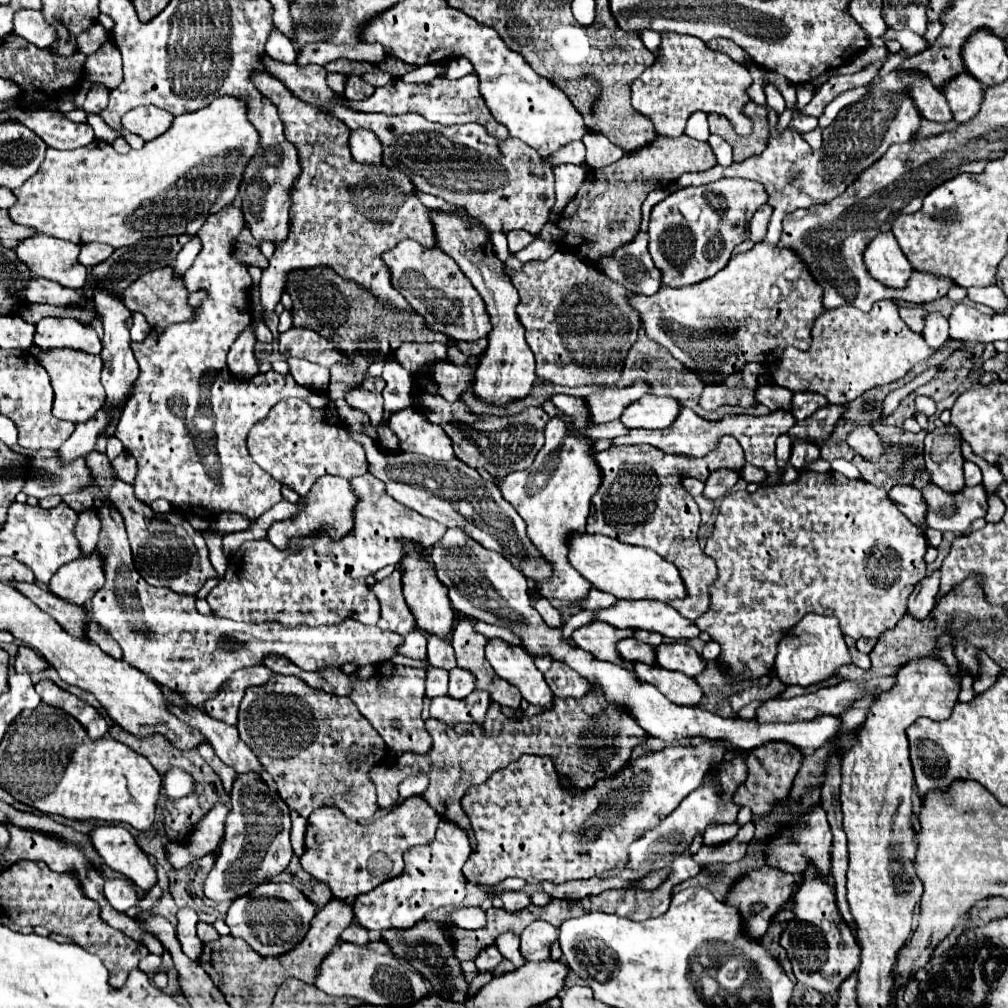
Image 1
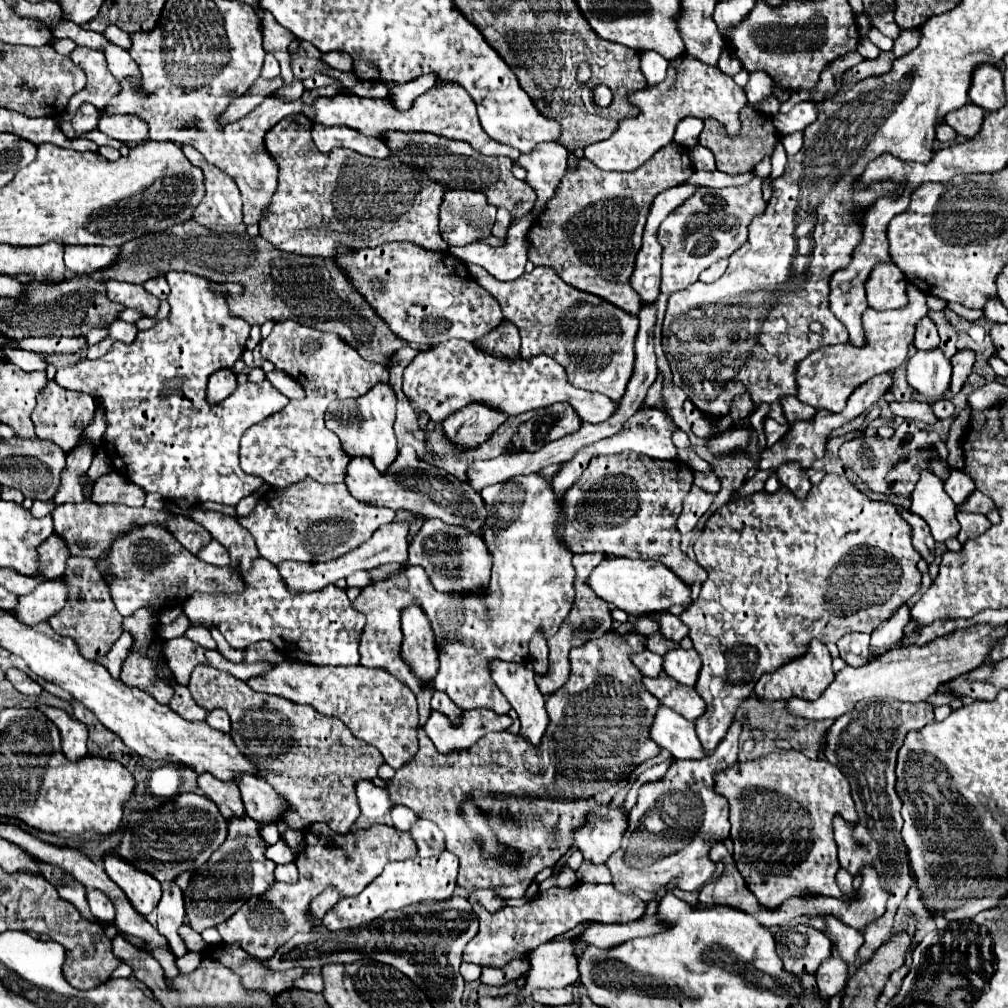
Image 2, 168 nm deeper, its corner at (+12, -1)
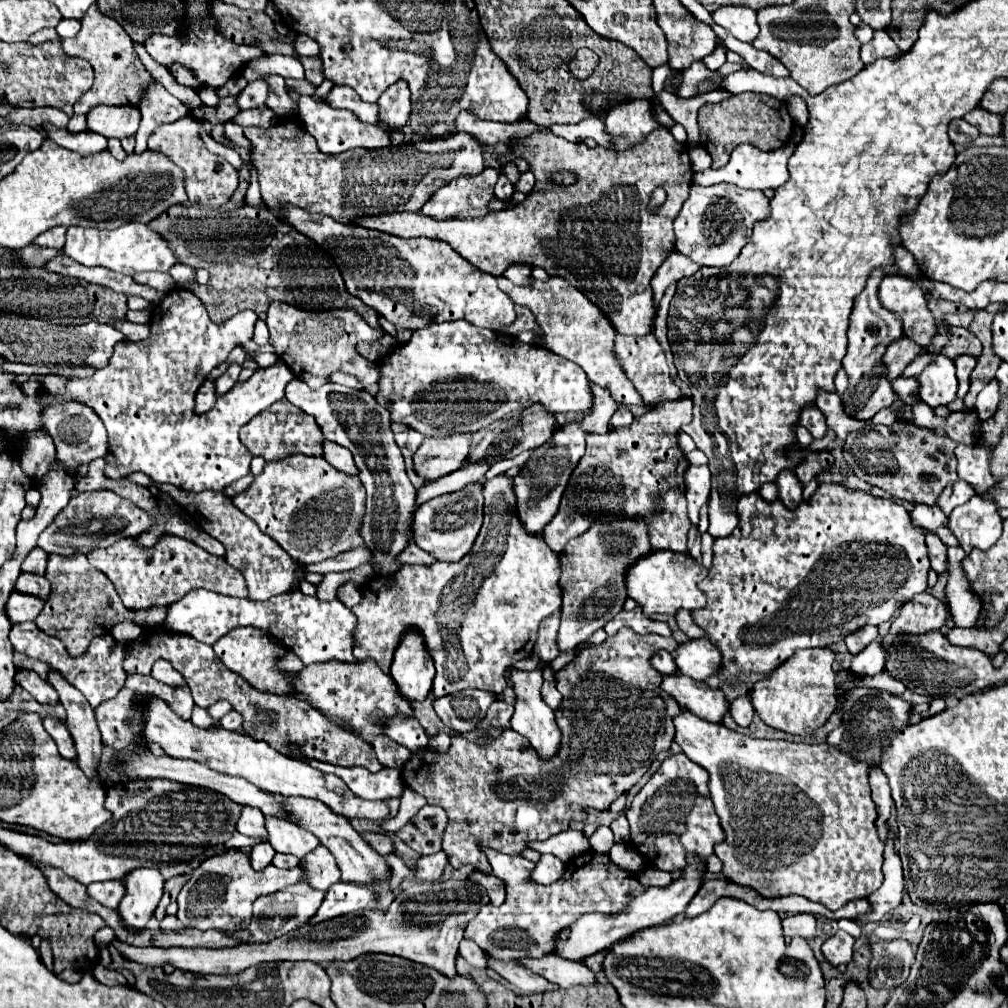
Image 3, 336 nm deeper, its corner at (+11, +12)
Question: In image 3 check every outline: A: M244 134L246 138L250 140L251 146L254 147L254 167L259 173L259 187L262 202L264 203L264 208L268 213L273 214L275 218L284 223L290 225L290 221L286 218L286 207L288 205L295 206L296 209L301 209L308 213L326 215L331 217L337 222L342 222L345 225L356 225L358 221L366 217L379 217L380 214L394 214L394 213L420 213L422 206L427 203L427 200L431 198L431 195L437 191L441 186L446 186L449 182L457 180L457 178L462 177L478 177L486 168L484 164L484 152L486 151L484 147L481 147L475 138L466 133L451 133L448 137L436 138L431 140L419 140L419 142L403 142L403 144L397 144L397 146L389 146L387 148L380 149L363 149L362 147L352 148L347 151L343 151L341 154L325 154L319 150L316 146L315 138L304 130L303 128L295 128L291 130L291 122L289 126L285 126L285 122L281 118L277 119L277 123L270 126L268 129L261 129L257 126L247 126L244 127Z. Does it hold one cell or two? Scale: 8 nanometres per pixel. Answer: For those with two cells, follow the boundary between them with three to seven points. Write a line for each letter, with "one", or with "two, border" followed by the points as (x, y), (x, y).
A: one

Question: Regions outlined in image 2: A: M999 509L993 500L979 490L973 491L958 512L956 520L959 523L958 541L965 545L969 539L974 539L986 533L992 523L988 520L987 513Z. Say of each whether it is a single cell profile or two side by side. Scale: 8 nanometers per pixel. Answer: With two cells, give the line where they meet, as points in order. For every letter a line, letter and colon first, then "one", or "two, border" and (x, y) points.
A: two, border (959, 510), (973, 512), (986, 515)

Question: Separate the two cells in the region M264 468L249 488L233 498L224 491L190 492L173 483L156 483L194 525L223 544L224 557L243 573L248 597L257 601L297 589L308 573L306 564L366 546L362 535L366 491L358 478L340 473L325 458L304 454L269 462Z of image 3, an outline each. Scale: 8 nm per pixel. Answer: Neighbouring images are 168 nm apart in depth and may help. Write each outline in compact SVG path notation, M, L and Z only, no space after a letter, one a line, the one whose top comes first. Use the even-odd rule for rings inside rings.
M304 454L269 462L264 468L249 488L232 498L233 505L292 558L306 566L366 546L362 535L366 491L358 478L340 473L325 458Z
M156 483L160 493L179 505L181 512L192 519L192 523L214 536L224 546L224 557L233 568L239 569L247 581L248 597L265 601L278 594L285 594L297 589L305 579L306 567L292 558L273 538L261 532L251 518L233 505L232 498L224 491L190 492L175 486L173 483Z

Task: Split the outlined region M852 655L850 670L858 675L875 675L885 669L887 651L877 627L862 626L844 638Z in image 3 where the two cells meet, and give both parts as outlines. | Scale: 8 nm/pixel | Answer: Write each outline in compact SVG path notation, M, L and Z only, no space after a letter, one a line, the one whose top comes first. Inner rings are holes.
M862 626L858 628L857 631L849 633L849 635L844 638L848 652L852 656L859 654L859 652L865 650L872 639L876 638L876 635L878 635L878 629L874 626Z
M881 634L872 639L865 650L852 656L850 670L858 675L875 675L885 669L887 651Z

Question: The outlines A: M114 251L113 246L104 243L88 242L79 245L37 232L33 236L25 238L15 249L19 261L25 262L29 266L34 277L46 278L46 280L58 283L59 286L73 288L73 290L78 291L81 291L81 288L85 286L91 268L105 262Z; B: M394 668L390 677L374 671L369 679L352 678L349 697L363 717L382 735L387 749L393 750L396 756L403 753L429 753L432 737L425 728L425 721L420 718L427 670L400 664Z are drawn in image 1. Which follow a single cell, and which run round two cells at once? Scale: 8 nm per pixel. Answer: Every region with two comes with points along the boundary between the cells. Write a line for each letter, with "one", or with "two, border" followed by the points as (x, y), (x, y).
A: two, border (81, 245), (77, 259), (89, 270)
B: one

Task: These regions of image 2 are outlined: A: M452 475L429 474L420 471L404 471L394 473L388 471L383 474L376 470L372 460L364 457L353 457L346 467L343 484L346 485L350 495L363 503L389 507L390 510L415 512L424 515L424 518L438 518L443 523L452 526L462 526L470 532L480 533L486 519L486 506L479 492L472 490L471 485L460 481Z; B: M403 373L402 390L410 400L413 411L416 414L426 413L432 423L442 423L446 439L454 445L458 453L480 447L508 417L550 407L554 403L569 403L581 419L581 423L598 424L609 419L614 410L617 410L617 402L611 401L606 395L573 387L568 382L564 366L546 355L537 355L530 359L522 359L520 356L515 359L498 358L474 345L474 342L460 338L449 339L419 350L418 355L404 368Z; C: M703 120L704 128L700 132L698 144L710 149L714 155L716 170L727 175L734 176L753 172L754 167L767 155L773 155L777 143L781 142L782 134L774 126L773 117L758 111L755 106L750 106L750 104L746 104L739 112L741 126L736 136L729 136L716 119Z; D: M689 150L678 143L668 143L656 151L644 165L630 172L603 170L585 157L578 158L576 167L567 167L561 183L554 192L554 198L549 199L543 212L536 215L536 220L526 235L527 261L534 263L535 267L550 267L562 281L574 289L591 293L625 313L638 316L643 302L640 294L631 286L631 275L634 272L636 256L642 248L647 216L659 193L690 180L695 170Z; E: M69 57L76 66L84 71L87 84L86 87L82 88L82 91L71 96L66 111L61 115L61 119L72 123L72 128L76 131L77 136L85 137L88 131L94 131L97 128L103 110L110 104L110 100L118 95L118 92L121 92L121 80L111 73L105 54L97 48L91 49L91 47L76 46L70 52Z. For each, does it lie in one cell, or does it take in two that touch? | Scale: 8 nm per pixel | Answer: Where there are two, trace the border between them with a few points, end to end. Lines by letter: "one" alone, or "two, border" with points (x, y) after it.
A: one
B: two, border (507, 417), (496, 408), (486, 406), (480, 402), (472, 402), (448, 415), (441, 422)
C: one
D: one
E: two, border (101, 113), (92, 104), (85, 103), (73, 115), (71, 122)

